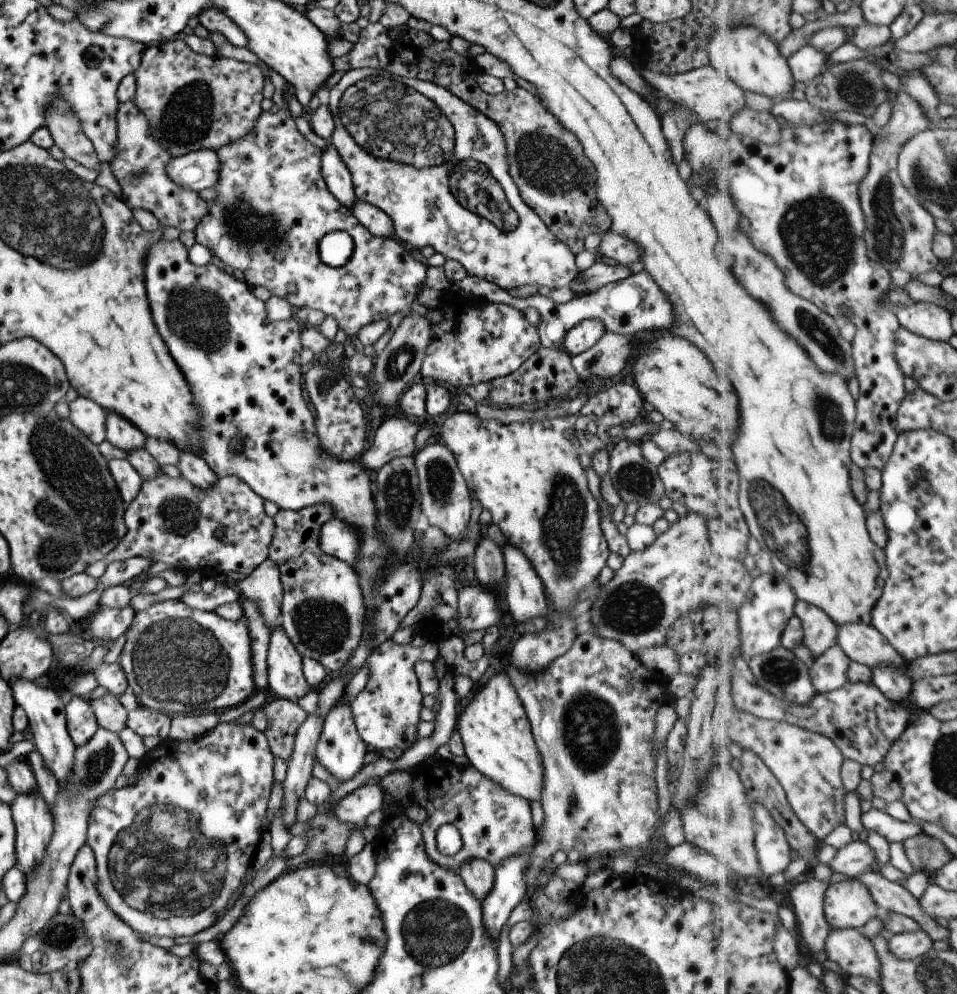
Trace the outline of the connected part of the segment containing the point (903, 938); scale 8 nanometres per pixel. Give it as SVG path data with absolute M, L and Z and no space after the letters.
M923 928L922 931L890 935L889 948L900 961L914 961L932 952L934 942L931 935Z

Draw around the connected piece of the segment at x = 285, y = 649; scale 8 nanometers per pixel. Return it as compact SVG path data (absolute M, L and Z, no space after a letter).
M280 623L270 633L267 667L268 690L276 692L280 699L298 703L312 691L303 673L302 655Z

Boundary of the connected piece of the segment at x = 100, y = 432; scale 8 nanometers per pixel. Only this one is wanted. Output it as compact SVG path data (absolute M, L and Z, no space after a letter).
M78 396L69 403L69 419L80 432L83 432L92 444L100 446L106 440L106 411L94 400Z

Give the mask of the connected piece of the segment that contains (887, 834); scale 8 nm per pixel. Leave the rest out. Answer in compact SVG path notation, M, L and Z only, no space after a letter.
M876 808L864 814L863 819L867 830L876 831L889 843L900 841L905 844L908 840L923 834L925 831L922 824L915 820L900 822L900 820L892 818L890 814L882 812L882 810L876 810Z

